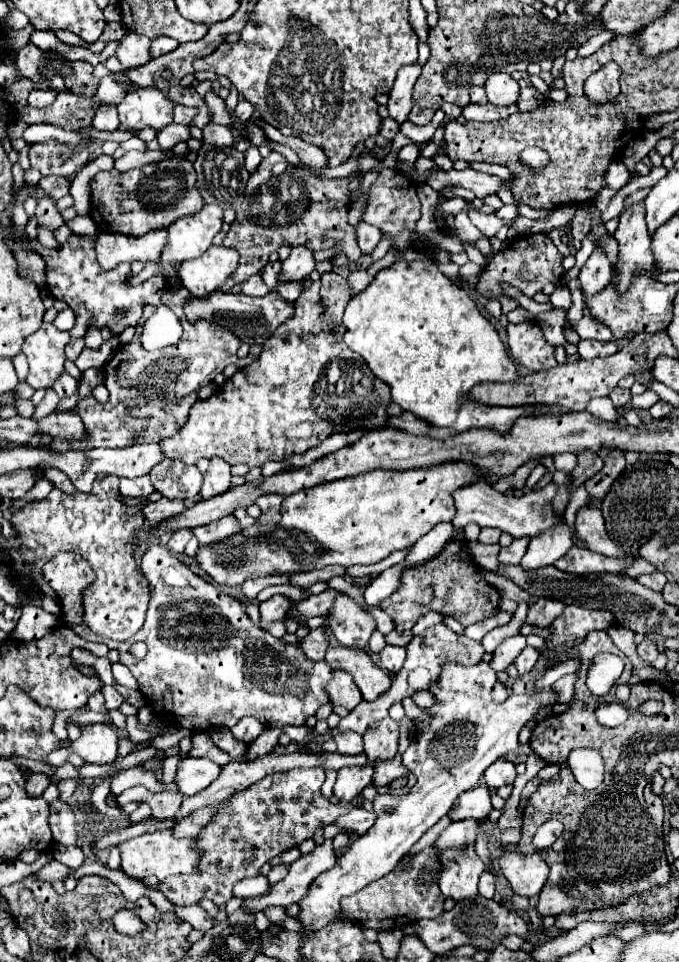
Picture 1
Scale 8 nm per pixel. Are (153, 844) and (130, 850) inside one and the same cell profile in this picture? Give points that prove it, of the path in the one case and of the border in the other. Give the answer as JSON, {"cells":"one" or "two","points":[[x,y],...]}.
{"cells":"one","points":[[142,848]]}

